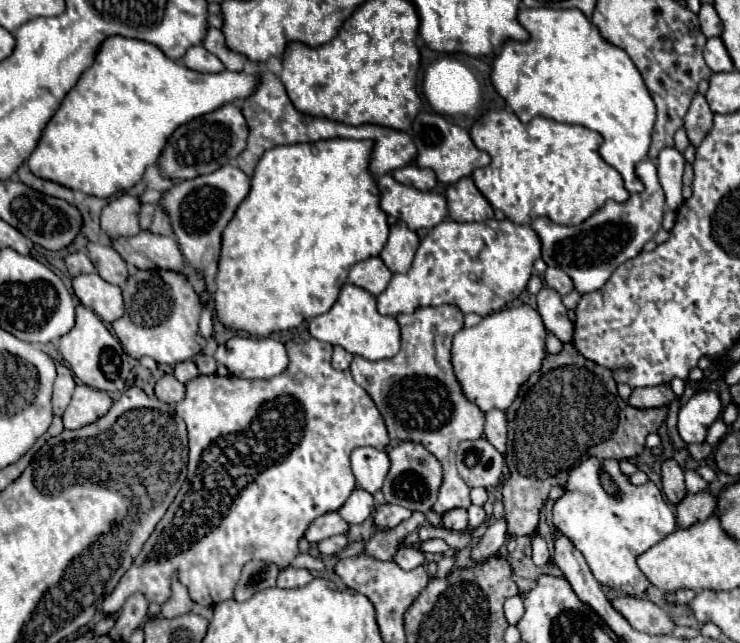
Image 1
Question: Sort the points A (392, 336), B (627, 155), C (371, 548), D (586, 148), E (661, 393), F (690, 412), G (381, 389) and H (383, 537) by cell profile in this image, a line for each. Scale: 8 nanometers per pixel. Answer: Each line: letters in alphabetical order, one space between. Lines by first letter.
A
B
C H
D
E
F
G

